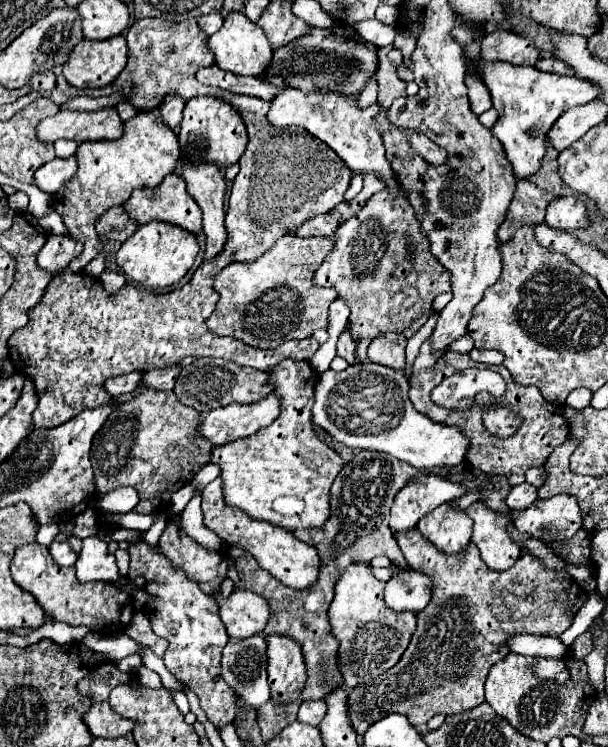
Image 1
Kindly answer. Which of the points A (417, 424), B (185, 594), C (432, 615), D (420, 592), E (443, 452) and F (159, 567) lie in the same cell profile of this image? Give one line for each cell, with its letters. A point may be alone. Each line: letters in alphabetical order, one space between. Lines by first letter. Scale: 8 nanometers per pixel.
A E
B F
C
D

